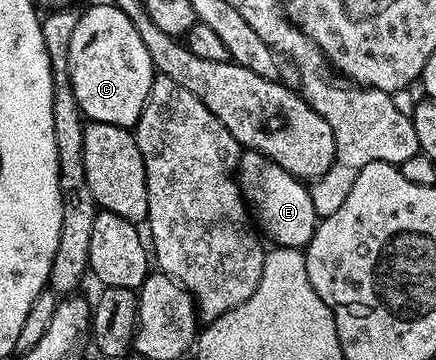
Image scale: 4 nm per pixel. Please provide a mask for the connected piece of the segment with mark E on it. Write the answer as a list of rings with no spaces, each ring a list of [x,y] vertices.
[[[246,150],[239,157],[236,181],[257,227],[274,239],[275,245],[301,249],[310,242],[320,219],[312,204],[309,187],[301,179],[292,177],[263,154]]]

